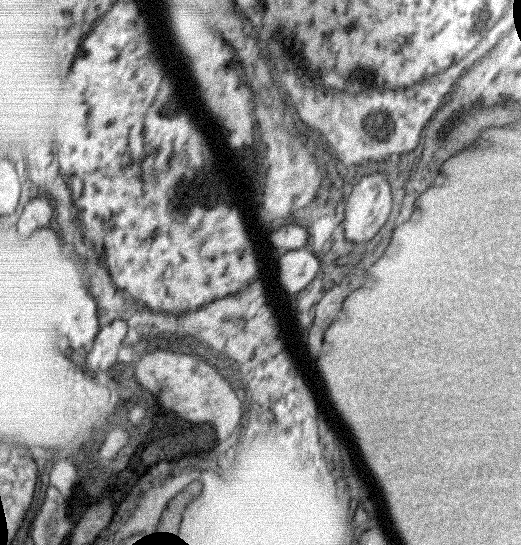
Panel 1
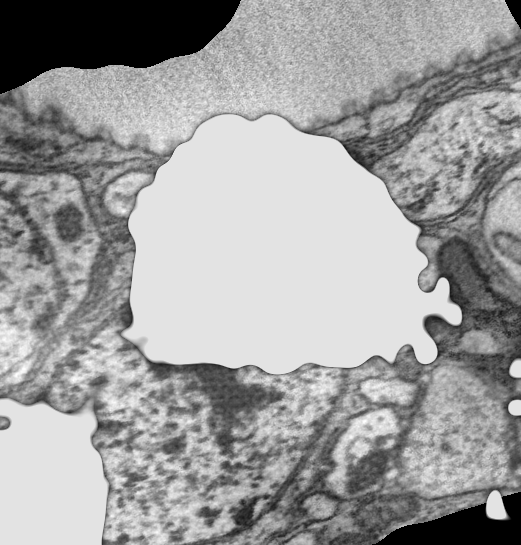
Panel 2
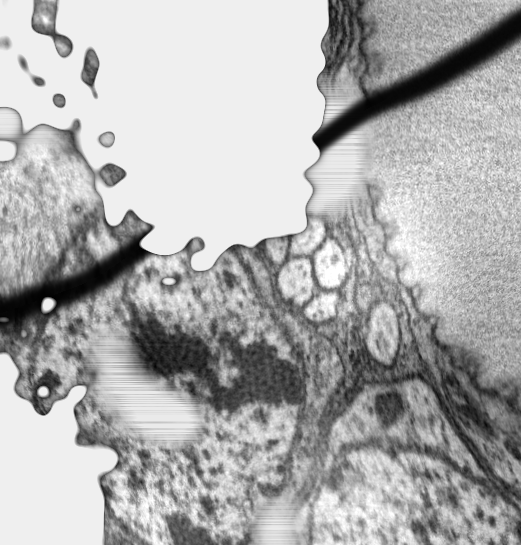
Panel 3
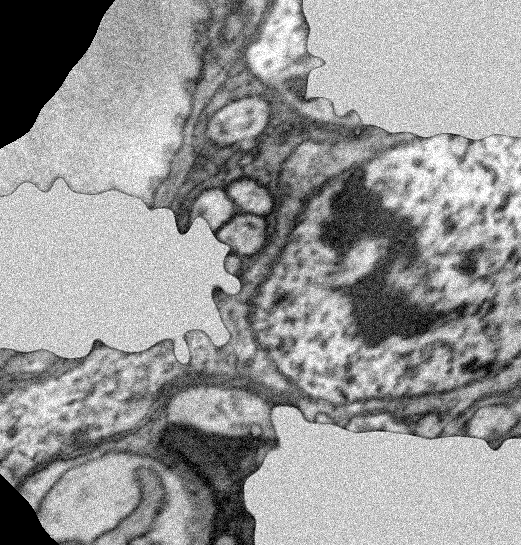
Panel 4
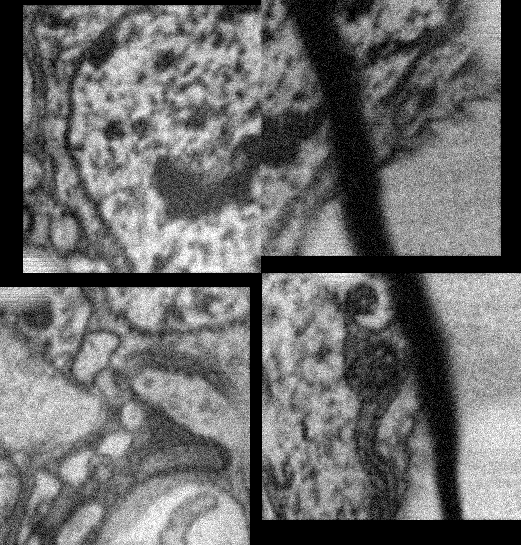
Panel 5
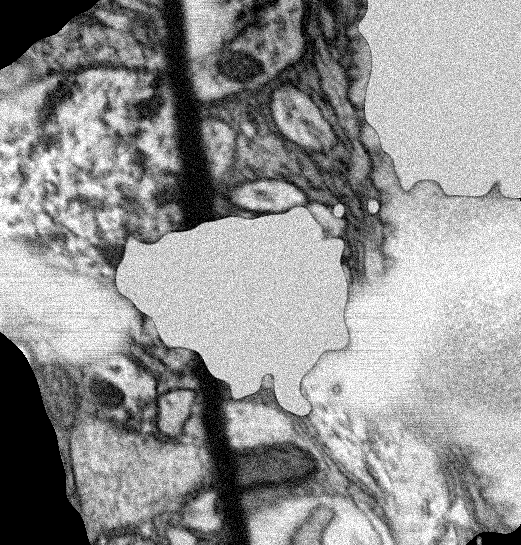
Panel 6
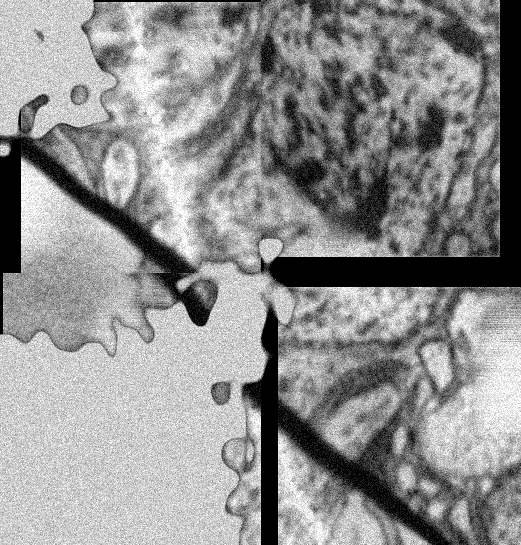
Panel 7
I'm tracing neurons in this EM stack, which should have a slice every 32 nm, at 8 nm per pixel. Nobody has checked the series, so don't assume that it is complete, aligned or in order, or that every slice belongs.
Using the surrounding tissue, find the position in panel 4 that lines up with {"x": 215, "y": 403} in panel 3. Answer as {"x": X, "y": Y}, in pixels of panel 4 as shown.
{"x": 412, "y": 236}

